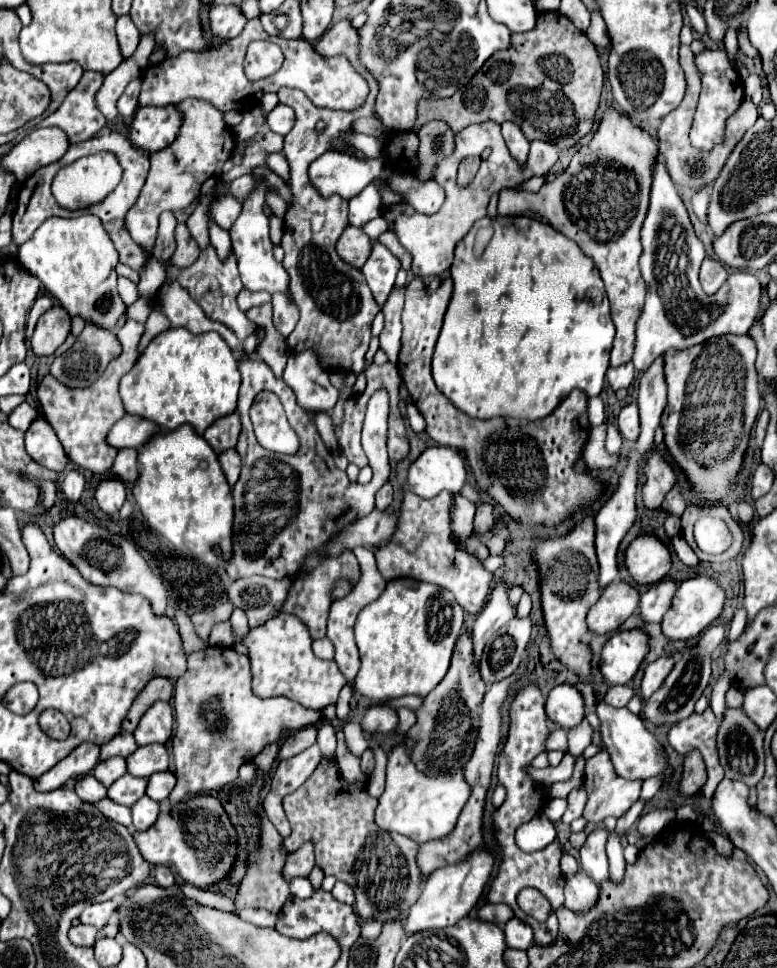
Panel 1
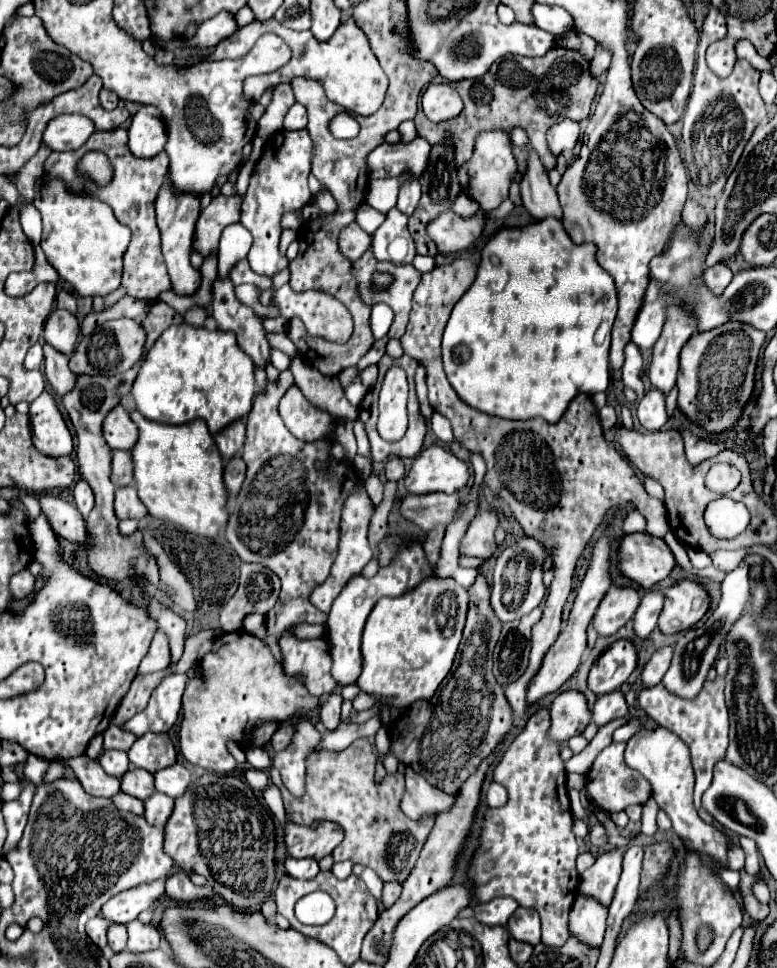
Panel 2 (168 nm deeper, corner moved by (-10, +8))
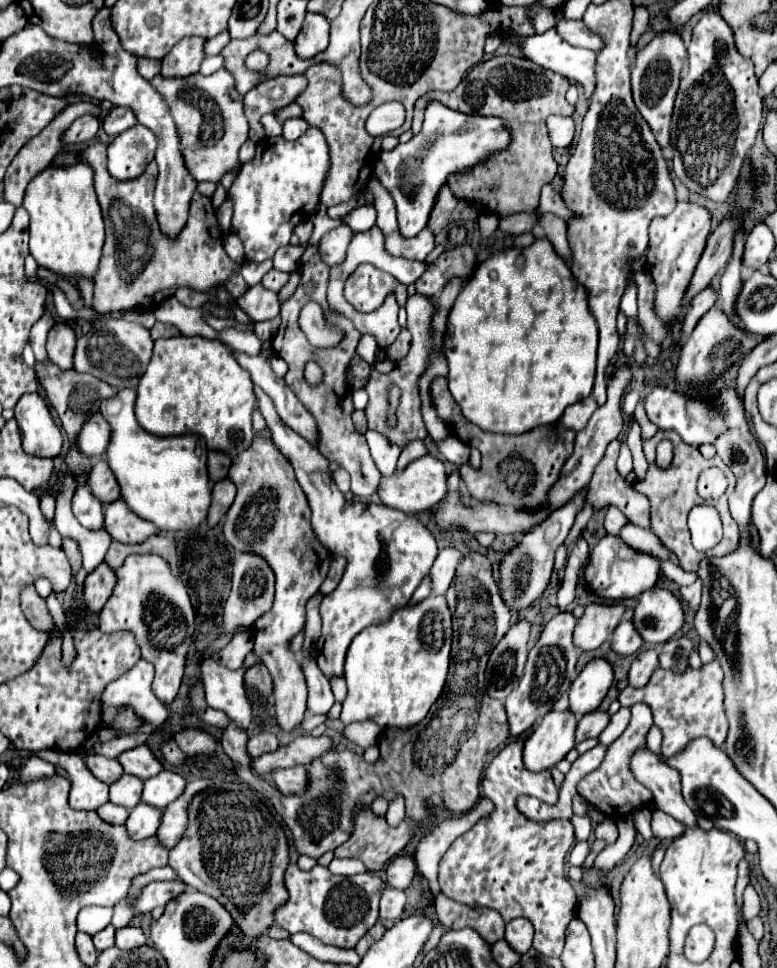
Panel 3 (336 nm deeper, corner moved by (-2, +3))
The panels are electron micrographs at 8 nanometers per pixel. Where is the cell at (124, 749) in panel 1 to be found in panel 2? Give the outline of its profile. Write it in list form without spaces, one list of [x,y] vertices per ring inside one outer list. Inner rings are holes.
[[[110,724],[104,732],[104,750],[124,750],[128,752],[130,746],[134,744],[136,736],[130,732],[124,732],[122,728]]]

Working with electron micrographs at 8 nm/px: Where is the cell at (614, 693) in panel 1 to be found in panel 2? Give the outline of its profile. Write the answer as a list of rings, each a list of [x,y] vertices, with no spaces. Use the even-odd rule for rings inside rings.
[[[620,690],[600,696],[592,708],[592,720],[596,726],[604,726],[610,720],[622,718],[626,714],[628,714],[628,704],[626,704],[624,694]]]

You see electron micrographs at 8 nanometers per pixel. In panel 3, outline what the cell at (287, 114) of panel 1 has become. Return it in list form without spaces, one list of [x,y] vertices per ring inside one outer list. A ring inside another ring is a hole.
[[[292,117],[292,119],[286,119],[284,121],[284,131],[282,131],[282,137],[284,139],[288,139],[288,141],[294,141],[294,139],[298,139],[300,135],[304,135],[306,133],[306,121],[304,119],[300,119],[300,117]]]

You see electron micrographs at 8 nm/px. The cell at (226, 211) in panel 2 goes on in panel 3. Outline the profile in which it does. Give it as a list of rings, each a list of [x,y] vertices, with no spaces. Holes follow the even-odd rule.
[[[94,143],[78,153],[58,151],[52,165],[70,167],[76,163],[86,163],[94,171],[94,189],[98,203],[104,213],[106,243],[102,249],[102,261],[98,275],[94,277],[94,301],[92,307],[100,313],[114,313],[126,309],[156,309],[172,291],[178,287],[192,287],[196,291],[210,291],[222,283],[228,283],[240,273],[242,265],[232,261],[222,245],[222,231],[216,219],[216,209],[212,207],[212,197],[200,195],[196,191],[190,217],[182,233],[174,243],[170,243],[158,229],[154,215],[154,183],[156,183],[156,163],[152,161],[138,179],[118,181],[108,173],[106,143]]]

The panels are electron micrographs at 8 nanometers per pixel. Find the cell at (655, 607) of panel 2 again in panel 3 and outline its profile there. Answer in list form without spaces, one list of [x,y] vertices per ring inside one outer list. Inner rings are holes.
[[[624,619],[616,631],[614,631],[614,637],[612,637],[612,649],[620,655],[632,655],[640,649],[642,645],[642,637],[638,635],[636,627],[634,627],[634,621],[632,619]]]

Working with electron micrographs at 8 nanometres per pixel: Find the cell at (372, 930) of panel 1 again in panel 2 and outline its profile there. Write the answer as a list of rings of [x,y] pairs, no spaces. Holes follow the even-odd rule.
[[[388,882],[388,884],[384,886],[382,904],[384,904],[386,908],[390,908],[390,904],[394,904],[394,902],[400,898],[400,894],[402,894],[402,884],[398,884],[398,882]]]

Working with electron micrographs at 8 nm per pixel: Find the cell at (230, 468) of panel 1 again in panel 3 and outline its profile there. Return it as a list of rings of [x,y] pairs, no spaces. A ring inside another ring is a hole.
[[[220,479],[218,483],[214,483],[212,487],[212,505],[210,505],[210,515],[208,515],[208,525],[214,527],[222,515],[228,511],[230,503],[234,501],[236,495],[236,487],[232,483],[232,479]]]

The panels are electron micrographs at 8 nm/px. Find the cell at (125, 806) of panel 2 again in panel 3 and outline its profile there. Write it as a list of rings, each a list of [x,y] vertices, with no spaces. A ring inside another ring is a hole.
[[[104,803],[102,807],[98,807],[98,815],[104,819],[104,821],[110,821],[110,823],[118,823],[118,825],[124,825],[130,811],[126,807],[120,807],[120,805],[114,805],[114,803]]]

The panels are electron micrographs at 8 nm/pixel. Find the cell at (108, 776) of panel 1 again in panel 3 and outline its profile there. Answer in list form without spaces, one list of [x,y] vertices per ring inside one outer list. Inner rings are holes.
[[[84,753],[84,759],[86,759],[86,767],[92,771],[92,775],[98,777],[100,781],[104,781],[106,785],[112,785],[124,773],[118,759],[106,759],[96,753]]]

